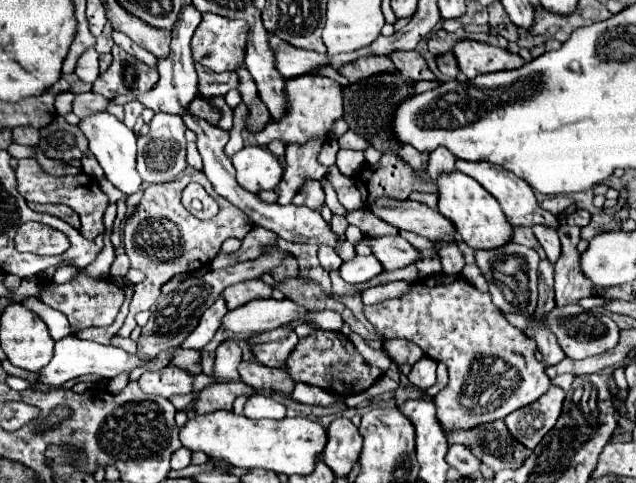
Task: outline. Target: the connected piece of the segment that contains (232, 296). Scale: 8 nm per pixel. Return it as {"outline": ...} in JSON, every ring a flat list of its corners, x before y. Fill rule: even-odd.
{"outline":[[249,280,249,282,239,282,231,288,225,288,223,298,227,302,227,308,233,310,241,304,247,304,249,300,257,300,257,298,269,298,273,292,273,286,265,284,263,280]]}

